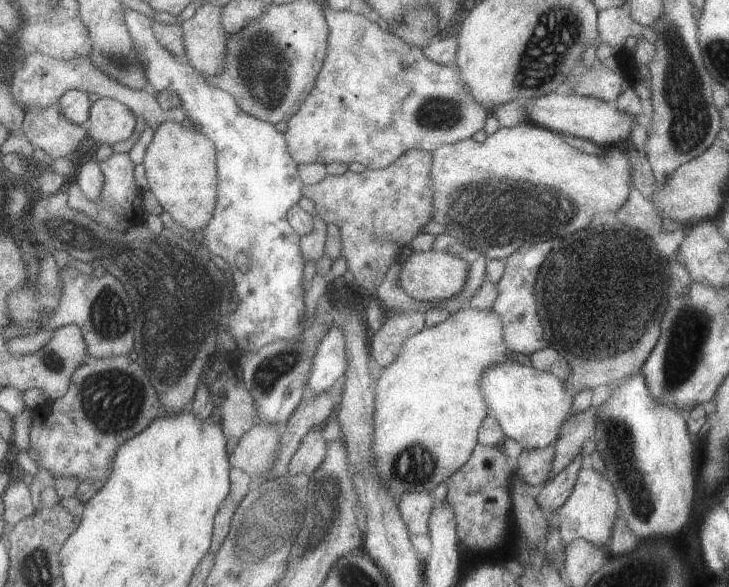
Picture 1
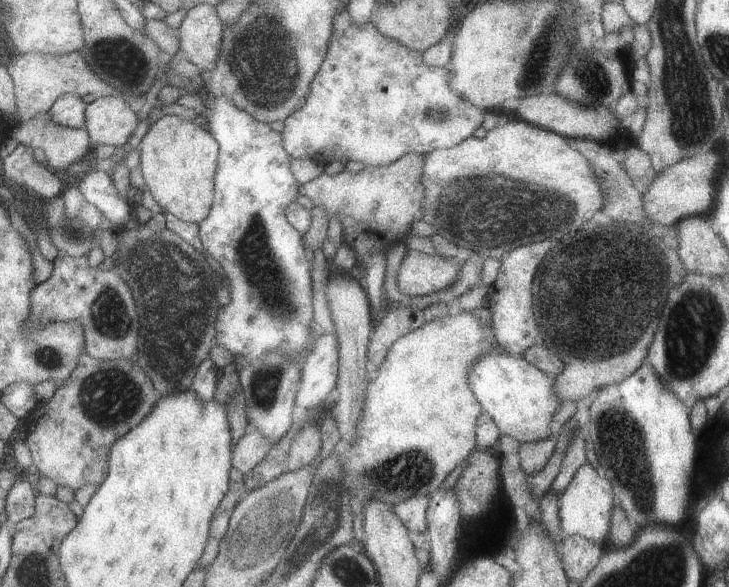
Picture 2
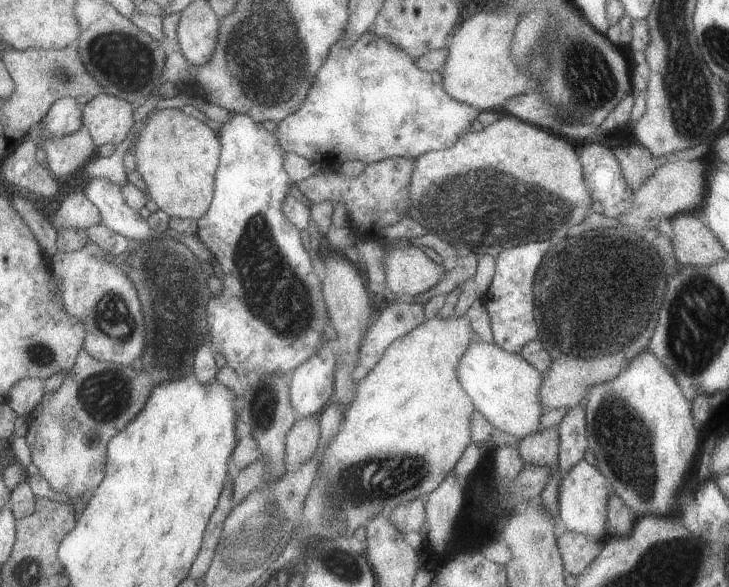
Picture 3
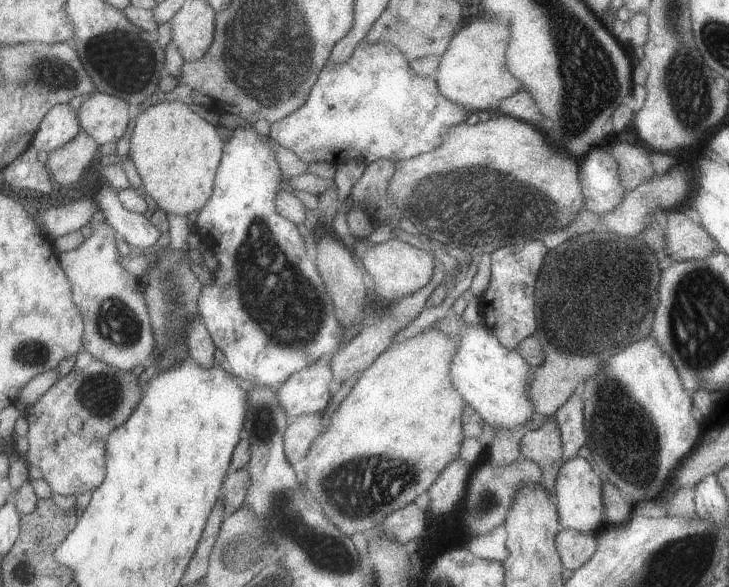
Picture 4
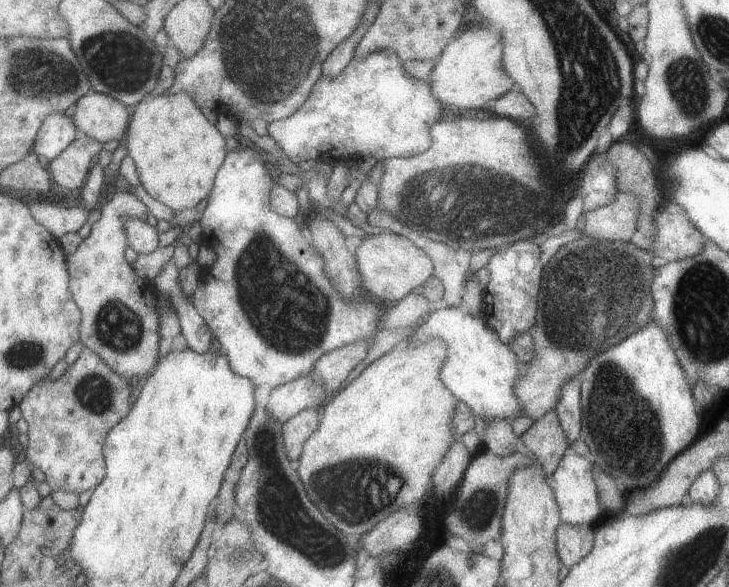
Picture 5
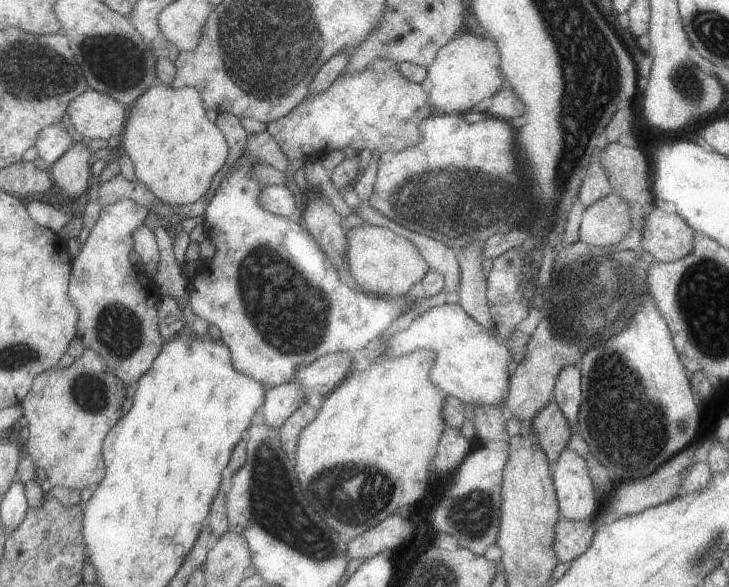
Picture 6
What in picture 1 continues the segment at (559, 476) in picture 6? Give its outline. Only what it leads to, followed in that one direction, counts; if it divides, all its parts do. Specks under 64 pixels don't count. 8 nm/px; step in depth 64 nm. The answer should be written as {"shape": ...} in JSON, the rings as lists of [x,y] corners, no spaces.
{"shape":[[[583,468],[577,474],[575,486],[573,486],[569,498],[555,512],[557,512],[557,524],[559,524],[559,534],[561,534],[563,544],[583,538],[599,548],[605,548],[605,542],[611,538],[613,522],[619,516],[619,502],[617,502],[613,484],[603,474],[595,472],[593,468]]]}

